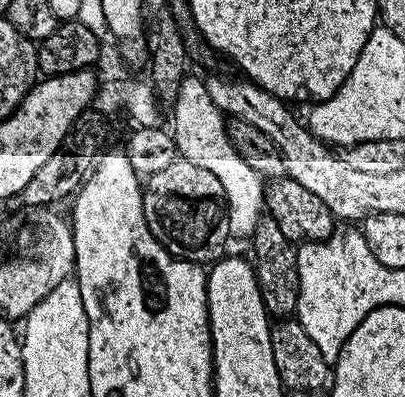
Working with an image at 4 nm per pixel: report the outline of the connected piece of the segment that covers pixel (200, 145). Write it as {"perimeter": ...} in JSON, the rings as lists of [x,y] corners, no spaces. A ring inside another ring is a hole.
{"perimeter":[[[194,74],[184,76],[179,83],[173,111],[173,135],[178,155],[205,170],[213,170],[213,174],[217,174],[217,179],[221,181],[221,190],[225,190],[228,202],[239,199],[255,200],[264,195],[264,177],[255,172],[253,166],[244,164],[241,154],[237,154],[227,133],[227,120],[219,108],[213,106],[213,98],[209,98],[206,83],[202,79],[198,80]]]}

